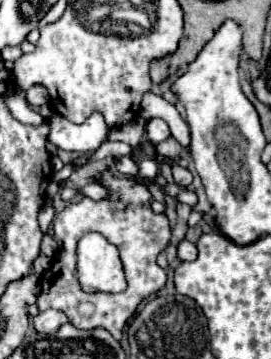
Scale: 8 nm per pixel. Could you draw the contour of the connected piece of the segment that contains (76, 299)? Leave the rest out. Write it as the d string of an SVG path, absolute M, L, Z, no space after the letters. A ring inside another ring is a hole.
M105 169L99 177L99 183L107 189L107 197L101 201L83 197L81 201L67 205L53 221L53 231L55 237L61 239L61 251L57 253L55 261L51 263L49 271L45 271L41 275L41 295L37 299L37 307L39 309L61 309L67 317L69 323L73 323L77 329L93 329L93 327L103 327L107 329L117 341L121 339L123 327L127 323L127 319L135 313L135 309L139 307L139 303L149 297L151 293L159 291L165 285L165 269L161 269L157 265L157 257L159 253L163 253L171 241L171 229L169 229L169 221L165 217L165 213L153 213L151 211L151 193L147 191L147 187L139 185L133 179L127 177L115 177L111 173L111 169ZM85 233L101 233L109 243L113 243L119 251L123 269L125 269L125 279L127 279L127 289L121 293L85 293L85 289L81 289L81 285L77 285L77 241L85 235Z

